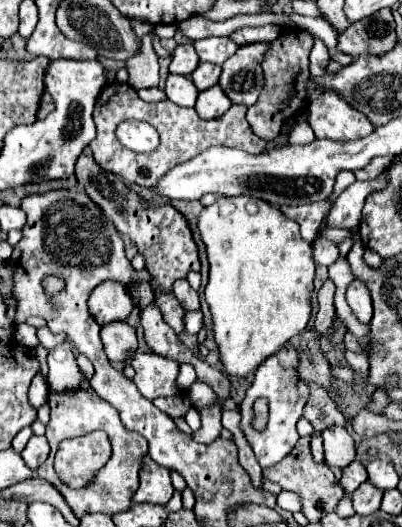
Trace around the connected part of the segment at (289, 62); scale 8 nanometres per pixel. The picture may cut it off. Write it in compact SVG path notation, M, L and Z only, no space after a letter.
M283 30L271 46L273 46L273 50L269 50L269 54L265 56L265 62L263 62L265 88L261 90L259 100L247 110L247 120L253 128L253 132L257 132L265 140L273 140L275 136L279 136L283 122L307 106L307 96L305 96L305 82L309 78L309 68L307 68L309 60L307 58L309 58L309 50L313 46L313 38L305 30L295 30L295 34L291 30Z

